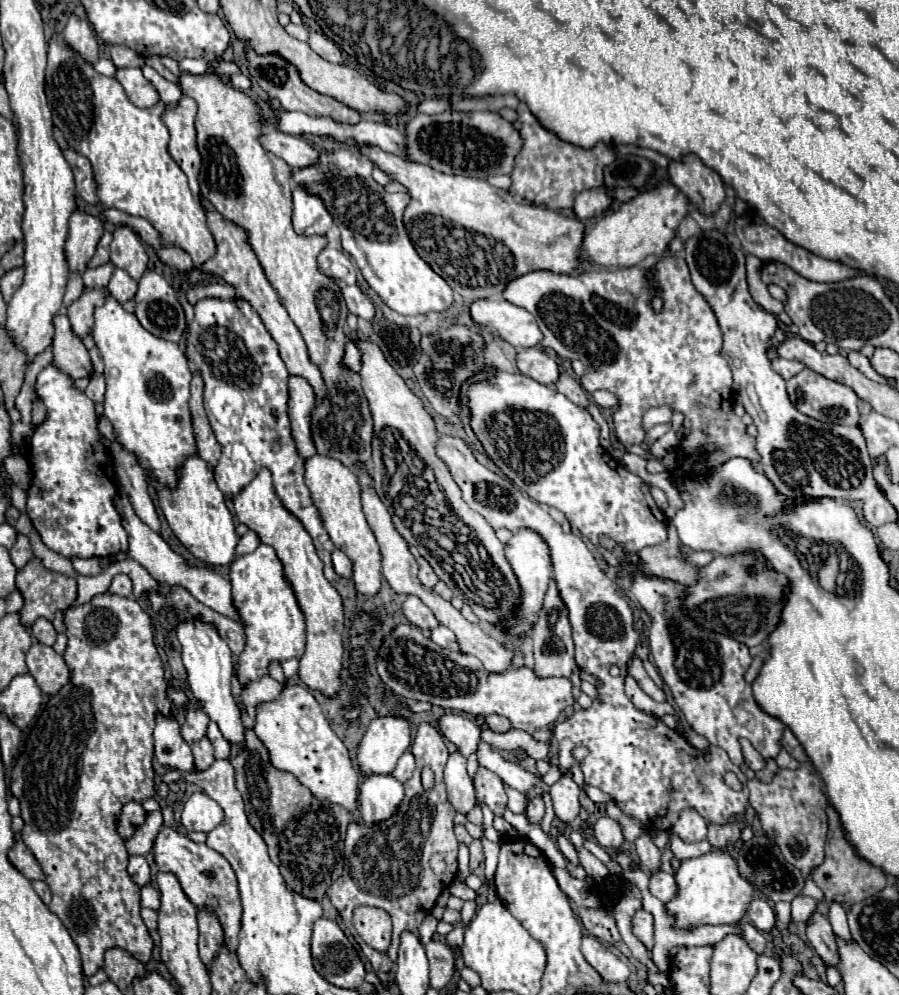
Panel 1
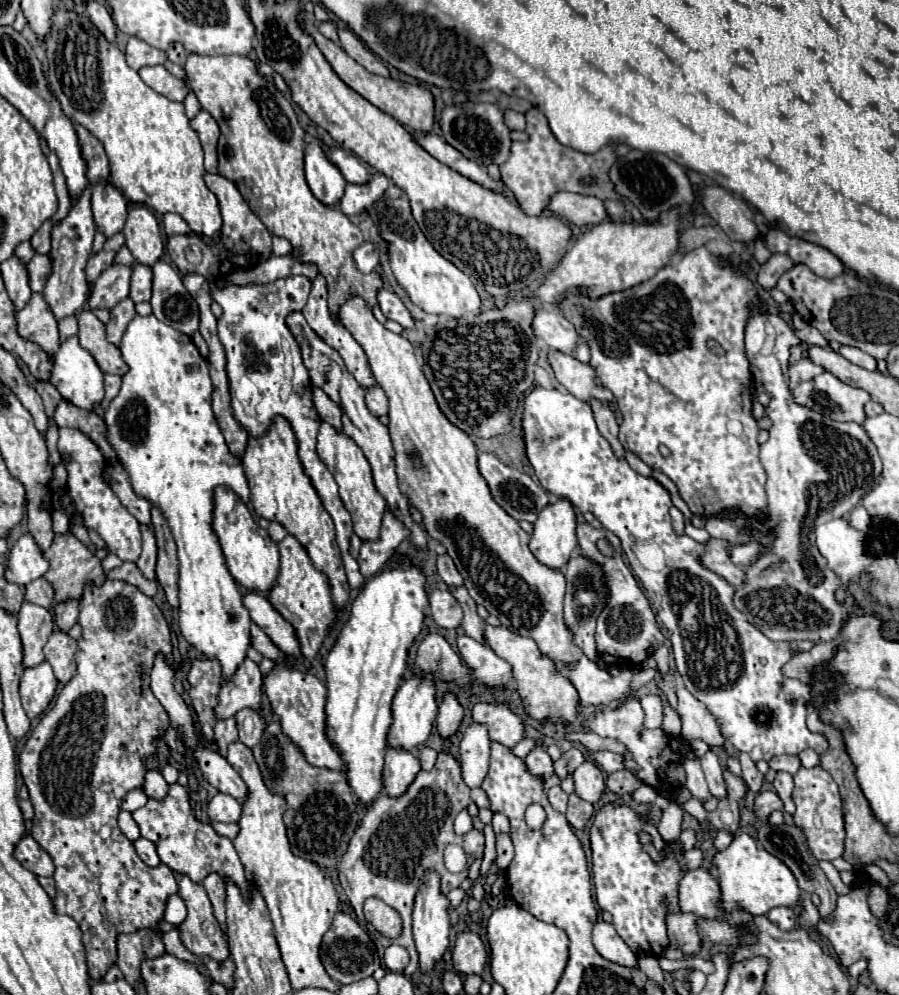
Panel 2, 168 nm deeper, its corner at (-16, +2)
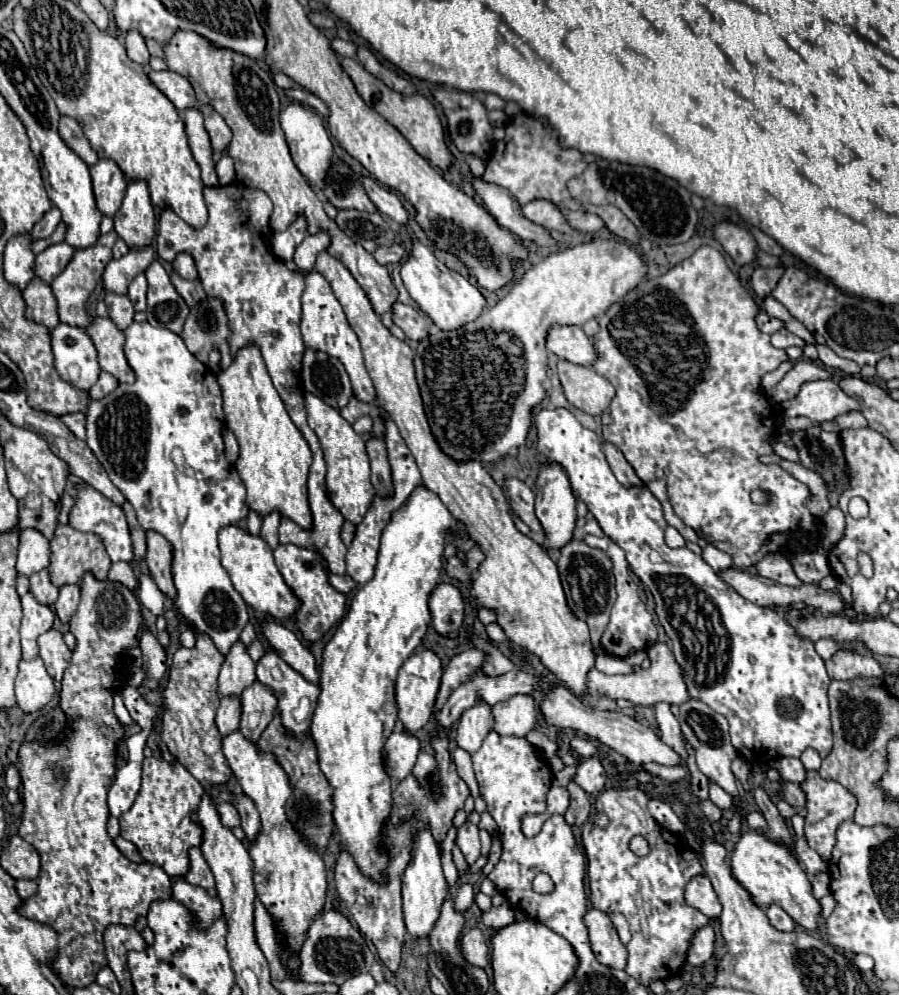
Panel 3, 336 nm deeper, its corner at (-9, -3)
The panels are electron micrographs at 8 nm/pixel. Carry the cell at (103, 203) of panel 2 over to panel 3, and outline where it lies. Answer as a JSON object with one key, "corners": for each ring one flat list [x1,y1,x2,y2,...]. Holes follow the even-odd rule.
{"corners":[[99,159,89,167,89,173,93,179,93,191,97,195,97,207,101,207,103,215,113,217,125,195,125,173,113,159]]}

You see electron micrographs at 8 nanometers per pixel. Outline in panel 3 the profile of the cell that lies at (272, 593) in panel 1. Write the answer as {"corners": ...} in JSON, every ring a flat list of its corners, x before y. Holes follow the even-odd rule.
{"corners":[[279,545,273,553,285,583,293,589,293,593,301,601,301,607,295,613,297,627,301,629,307,641,319,641,323,633,327,633,345,615,345,595,331,587,323,557,317,551,303,549,297,545]]}

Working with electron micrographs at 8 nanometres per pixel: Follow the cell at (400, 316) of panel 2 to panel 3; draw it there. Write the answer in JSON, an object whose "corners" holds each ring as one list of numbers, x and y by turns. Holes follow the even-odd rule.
{"corners":[[395,303,393,305,393,319,395,319,395,325,399,325,405,335,413,341,421,341,429,335,429,329,431,329,431,323,427,321,427,317,413,309,413,307,407,307,403,303]]}

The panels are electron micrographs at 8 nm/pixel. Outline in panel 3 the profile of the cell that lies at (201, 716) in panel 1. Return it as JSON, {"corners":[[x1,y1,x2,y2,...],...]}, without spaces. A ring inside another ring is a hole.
{"corners":[[235,641,219,673,219,697,221,695,241,695,249,683,255,679,255,663,251,661,247,647,241,641]]}

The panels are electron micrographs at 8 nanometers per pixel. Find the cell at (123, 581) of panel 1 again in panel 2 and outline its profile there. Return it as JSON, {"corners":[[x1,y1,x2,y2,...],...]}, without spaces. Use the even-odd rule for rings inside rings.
{"corners":[[142,526,142,554,136,562,136,566,140,568,140,572,144,574,144,578,154,580,154,566,156,566,156,538,152,534,152,530,148,530,146,526]]}

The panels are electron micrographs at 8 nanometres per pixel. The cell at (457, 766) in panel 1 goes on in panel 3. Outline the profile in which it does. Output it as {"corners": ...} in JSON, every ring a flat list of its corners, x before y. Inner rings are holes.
{"corners":[[477,699,477,703,469,707,459,719,459,727,457,727,459,747,463,747,469,753,477,751,477,747,481,747,483,739,489,735,493,725,495,725,495,717,491,713,491,705,487,705,483,699]]}

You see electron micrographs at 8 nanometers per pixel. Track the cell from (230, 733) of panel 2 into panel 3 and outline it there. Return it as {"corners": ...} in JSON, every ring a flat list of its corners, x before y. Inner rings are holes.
{"corners":[[223,697,221,707,217,709,217,727,221,735,229,735,229,731,239,729,241,721,241,699,239,697]]}

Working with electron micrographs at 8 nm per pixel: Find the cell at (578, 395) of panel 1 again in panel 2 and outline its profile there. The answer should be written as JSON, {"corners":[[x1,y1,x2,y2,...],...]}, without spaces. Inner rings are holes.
{"corners":[[592,398,590,400,590,406,592,406,592,412,594,412,594,420,598,424,598,430,600,434,604,434,604,438,608,438,608,442,612,444,612,450,616,456,624,456,624,448,622,444,618,442,618,424,616,424,616,418,614,418,614,412,610,410,608,404]]}

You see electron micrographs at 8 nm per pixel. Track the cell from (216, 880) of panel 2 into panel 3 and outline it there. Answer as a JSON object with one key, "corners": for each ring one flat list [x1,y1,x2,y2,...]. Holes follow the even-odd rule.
{"corners":[[199,847,189,849,189,871,185,875,185,881,205,887,211,895,215,895,215,879,213,879,213,873,211,873,207,861,203,859]]}

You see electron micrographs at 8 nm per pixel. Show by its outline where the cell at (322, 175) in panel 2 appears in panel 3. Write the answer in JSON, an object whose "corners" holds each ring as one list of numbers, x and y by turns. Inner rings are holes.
{"corners":[[293,101,281,109,279,121,281,121,285,141,291,149,295,165,309,179,309,183,313,187,321,189,321,179,325,179,325,167,329,167,329,159,333,155,333,145,331,145,331,139,329,139,325,125,323,125,323,119,313,109,309,109,309,105]]}

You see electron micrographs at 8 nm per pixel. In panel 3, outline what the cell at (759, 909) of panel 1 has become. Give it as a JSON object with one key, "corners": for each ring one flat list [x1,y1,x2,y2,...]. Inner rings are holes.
{"corners":[[769,905,769,907,765,909,765,913,767,913,769,921,773,923,773,927,777,927,779,931,793,931,793,929,795,929,795,921,793,921,781,907]]}

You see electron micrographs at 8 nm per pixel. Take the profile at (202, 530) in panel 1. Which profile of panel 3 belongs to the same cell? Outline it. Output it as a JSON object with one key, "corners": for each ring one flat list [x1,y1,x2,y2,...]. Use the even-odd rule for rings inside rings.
{"corners":[[225,527,219,535,219,547,221,547,221,563,227,569,233,587,243,597,243,601,253,607,259,613,271,615,275,619,287,621,293,619,299,609,299,599,293,595,293,591,285,585,275,561,271,547,261,539,255,537,239,527]]}

